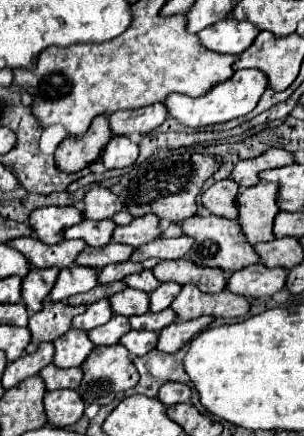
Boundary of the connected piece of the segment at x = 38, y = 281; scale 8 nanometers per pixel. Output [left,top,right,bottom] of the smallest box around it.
[21,268,59,312]

